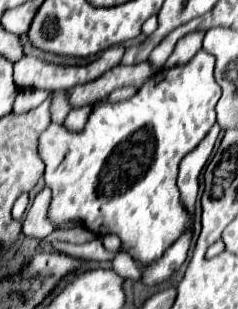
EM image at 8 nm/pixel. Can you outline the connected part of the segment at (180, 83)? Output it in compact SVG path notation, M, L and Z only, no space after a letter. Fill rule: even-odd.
M198 51L186 65L178 65L178 67L172 67L172 69L164 69L164 71L158 71L156 75L152 75L150 81L144 83L144 85L140 87L140 91L138 91L134 97L130 97L130 99L126 99L126 101L118 101L118 103L108 103L108 101L106 101L106 103L98 103L98 105L94 107L94 111L90 113L88 123L86 123L86 127L84 127L82 131L72 133L72 131L68 131L68 129L62 127L62 125L60 125L60 127L48 127L48 129L40 135L38 153L40 153L40 159L44 161L44 167L46 167L46 169L44 169L46 187L52 189L52 203L50 203L50 211L48 211L48 217L52 219L52 223L56 225L56 223L62 223L62 221L80 219L82 225L84 225L86 229L90 229L92 233L96 233L96 235L116 233L116 235L120 237L122 245L124 245L124 251L134 259L134 263L136 263L138 267L140 267L140 265L150 265L152 261L160 259L162 253L164 253L172 243L176 243L176 241L188 231L188 227L190 227L190 223L192 223L192 217L188 215L188 209L186 209L186 207L182 205L182 201L180 201L180 191L178 191L178 187L176 187L176 169L178 169L180 161L184 159L184 155L186 155L188 151L192 151L192 149L204 139L204 135L208 133L208 129L216 123L216 111L214 111L214 107L216 107L220 95L222 95L222 89L220 89L220 85L218 85L216 79L214 79L214 57L212 57L210 53L206 53L206 51ZM122 141L124 141L124 153L118 153L116 147L118 147Z

